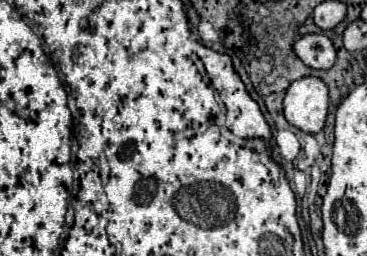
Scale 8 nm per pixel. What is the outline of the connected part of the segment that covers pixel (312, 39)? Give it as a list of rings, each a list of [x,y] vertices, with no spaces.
[[[305,34],[293,44],[295,56],[313,70],[329,70],[335,64],[333,42],[325,34]]]

